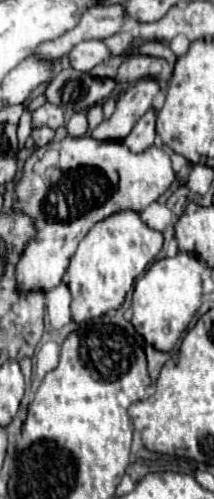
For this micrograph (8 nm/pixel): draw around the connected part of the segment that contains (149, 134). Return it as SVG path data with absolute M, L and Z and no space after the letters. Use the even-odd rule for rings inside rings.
M149 108L143 118L135 124L133 132L123 140L123 144L131 150L131 152L143 152L147 150L149 146L153 146L153 140L155 140L155 110Z

